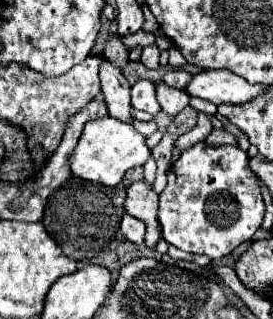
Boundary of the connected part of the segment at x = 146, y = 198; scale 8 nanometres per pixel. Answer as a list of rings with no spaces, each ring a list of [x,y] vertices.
[[[146,181],[134,183],[128,189],[124,209],[136,219],[146,223],[144,243],[146,247],[154,249],[154,245],[160,241],[160,221],[158,221],[158,195],[152,191],[152,187],[148,187]]]

